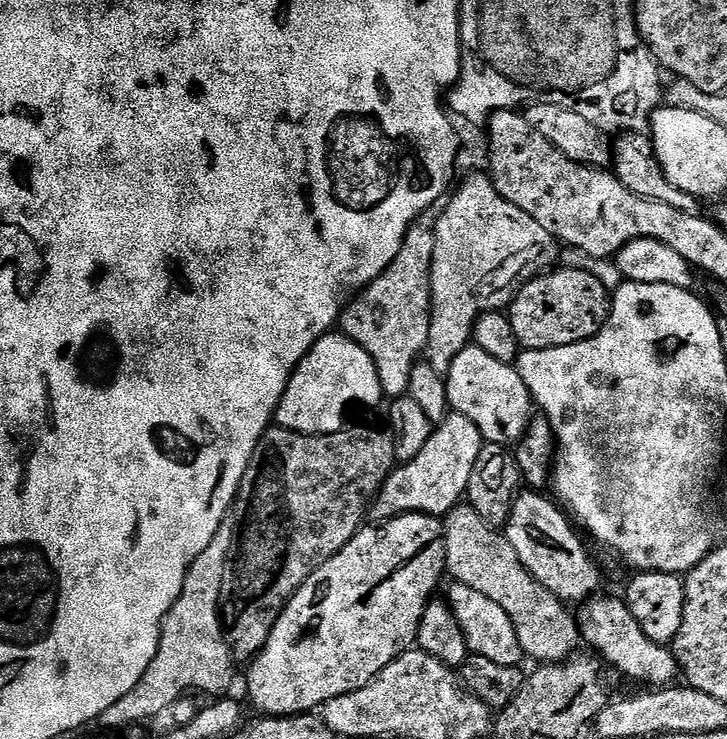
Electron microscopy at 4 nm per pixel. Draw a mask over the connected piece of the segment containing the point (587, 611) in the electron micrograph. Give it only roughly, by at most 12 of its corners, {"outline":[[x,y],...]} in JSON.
{"outline":[[597,595],[580,635],[624,676],[668,686],[671,647],[646,638],[623,599]]}

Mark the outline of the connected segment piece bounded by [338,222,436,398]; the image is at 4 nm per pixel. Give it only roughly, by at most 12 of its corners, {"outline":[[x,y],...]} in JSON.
{"outline":[[436,233],[398,258],[340,314],[339,331],[399,398],[428,350]]}

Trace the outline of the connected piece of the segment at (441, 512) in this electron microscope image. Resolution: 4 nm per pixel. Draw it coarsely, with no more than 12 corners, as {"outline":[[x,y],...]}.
{"outline":[[449,411],[422,454],[393,468],[370,509],[447,517],[484,435]]}

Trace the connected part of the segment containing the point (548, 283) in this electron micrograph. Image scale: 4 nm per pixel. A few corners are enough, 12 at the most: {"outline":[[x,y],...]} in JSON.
{"outline":[[584,268],[528,281],[510,305],[521,349],[604,329],[610,288]]}

